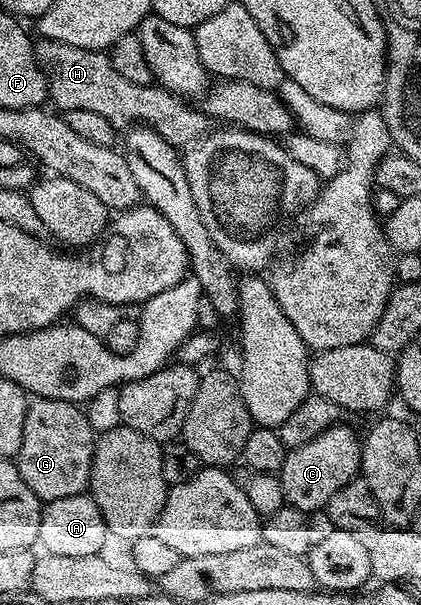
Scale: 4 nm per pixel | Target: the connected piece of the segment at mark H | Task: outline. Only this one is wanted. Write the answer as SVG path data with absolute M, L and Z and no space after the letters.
M38 40L33 46L33 53L37 57L37 66L43 71L43 75L49 80L48 100L58 105L56 108L61 111L95 111L103 115L108 121L118 127L132 127L138 125L149 125L167 143L178 147L188 147L195 141L200 141L206 133L210 132L211 121L206 117L200 108L192 109L192 104L178 97L170 89L162 89L160 85L140 85L130 83L123 79L119 71L109 62L104 52L96 49L84 49L83 47L67 47L67 43L55 43L54 41Z

